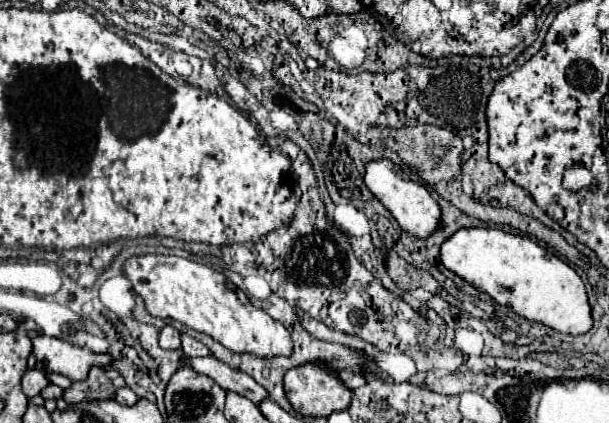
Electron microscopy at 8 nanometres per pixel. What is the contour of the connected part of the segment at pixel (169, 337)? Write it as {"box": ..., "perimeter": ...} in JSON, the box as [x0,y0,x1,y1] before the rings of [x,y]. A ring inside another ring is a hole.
{"box":[159,325,181,349],"perimeter":[[[165,325],[159,331],[159,345],[163,349],[179,349],[181,347],[181,339],[179,339],[179,331],[173,325]]]}

